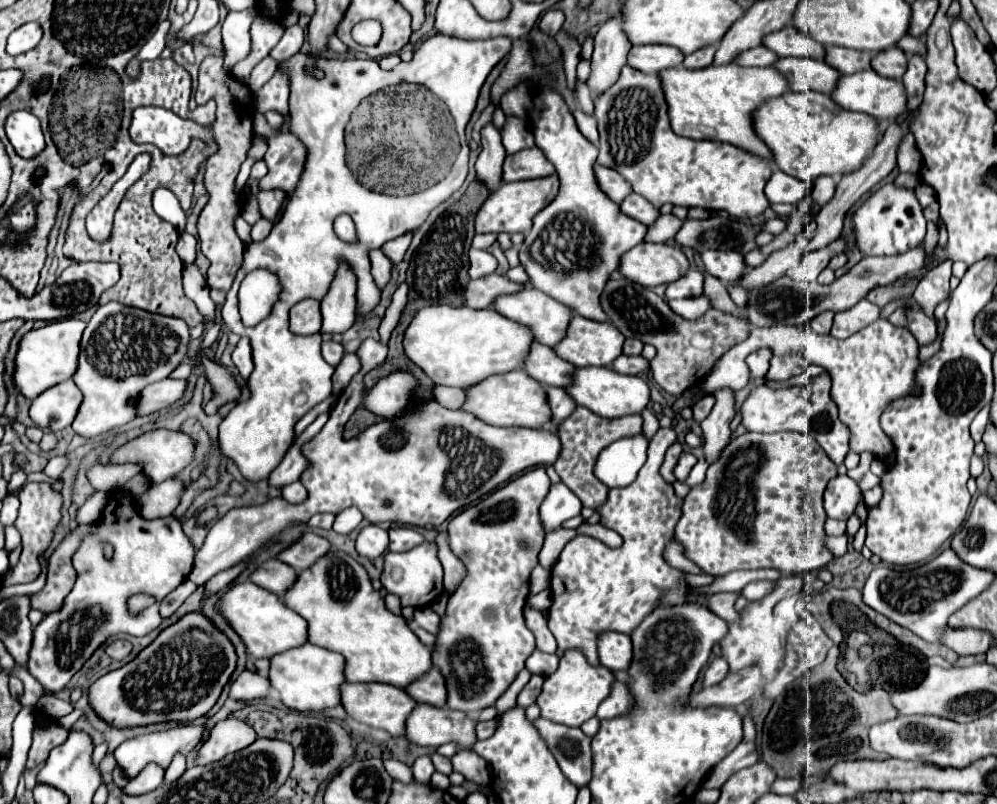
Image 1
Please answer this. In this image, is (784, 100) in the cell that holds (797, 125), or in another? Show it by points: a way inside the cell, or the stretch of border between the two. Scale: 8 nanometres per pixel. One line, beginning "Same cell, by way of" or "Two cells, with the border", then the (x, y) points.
Same cell, by way of (785, 111)

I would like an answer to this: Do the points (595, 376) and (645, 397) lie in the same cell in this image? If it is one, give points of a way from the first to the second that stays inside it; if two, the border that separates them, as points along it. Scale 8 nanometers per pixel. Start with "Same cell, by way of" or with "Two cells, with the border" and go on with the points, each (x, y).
Same cell, by way of (605, 378)

